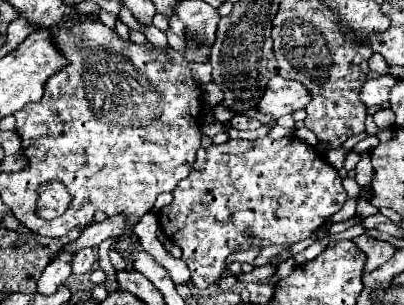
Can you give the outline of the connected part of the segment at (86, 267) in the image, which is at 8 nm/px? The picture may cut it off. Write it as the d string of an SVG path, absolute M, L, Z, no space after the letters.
M84 247L82 251L76 251L74 259L72 259L72 273L82 275L82 273L90 273L94 267L94 251L90 247Z

